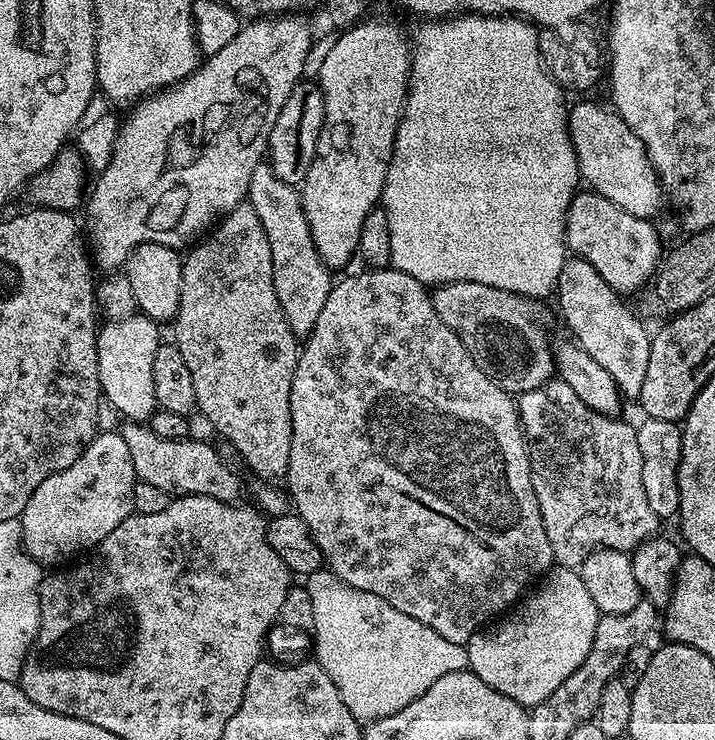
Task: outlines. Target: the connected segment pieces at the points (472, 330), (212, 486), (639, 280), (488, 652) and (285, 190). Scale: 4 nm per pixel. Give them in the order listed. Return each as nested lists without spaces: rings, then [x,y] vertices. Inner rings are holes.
[[[450,282],[432,292],[438,318],[458,334],[470,358],[491,380],[510,394],[519,394],[542,386],[554,376],[554,348],[540,329],[544,316],[537,301],[517,292],[482,286],[482,282]]]
[[[128,422],[119,429],[125,439],[134,464],[134,474],[141,484],[158,486],[170,498],[178,496],[205,496],[218,498],[227,504],[239,501],[240,480],[236,472],[204,440],[189,438],[171,440],[158,438],[151,426],[144,422]]]
[[[591,190],[577,191],[566,214],[564,242],[573,257],[590,262],[616,292],[636,292],[655,277],[661,263],[660,236],[651,219],[643,220],[614,206],[610,198]]]
[[[553,567],[511,611],[480,628],[469,638],[466,645],[468,668],[478,678],[482,678],[486,686],[498,690],[498,694],[506,694],[506,698],[514,698],[514,702],[531,710],[536,704],[550,698],[550,694],[583,664],[590,654],[595,627],[601,615],[594,606],[594,598],[590,598],[586,591],[586,582],[582,582],[579,571],[575,568]]]
[[[262,162],[254,174],[250,174],[246,200],[254,206],[262,221],[262,230],[266,230],[266,242],[270,242],[274,294],[278,294],[278,306],[282,306],[282,314],[292,333],[298,338],[307,338],[314,330],[314,322],[318,322],[318,314],[322,314],[326,298],[330,298],[334,276],[314,246],[300,193],[293,185],[282,182],[268,163]]]

